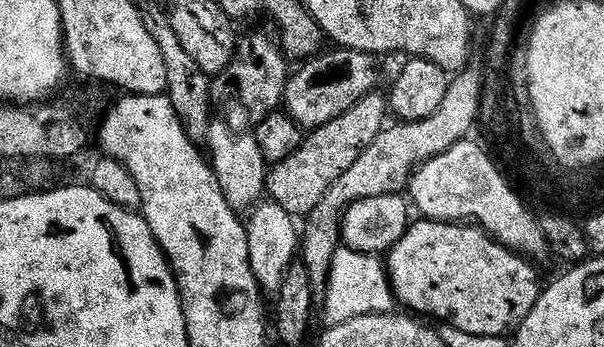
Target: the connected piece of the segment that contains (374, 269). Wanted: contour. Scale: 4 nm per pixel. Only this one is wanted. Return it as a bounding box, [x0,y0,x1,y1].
[323,248,395,324]

